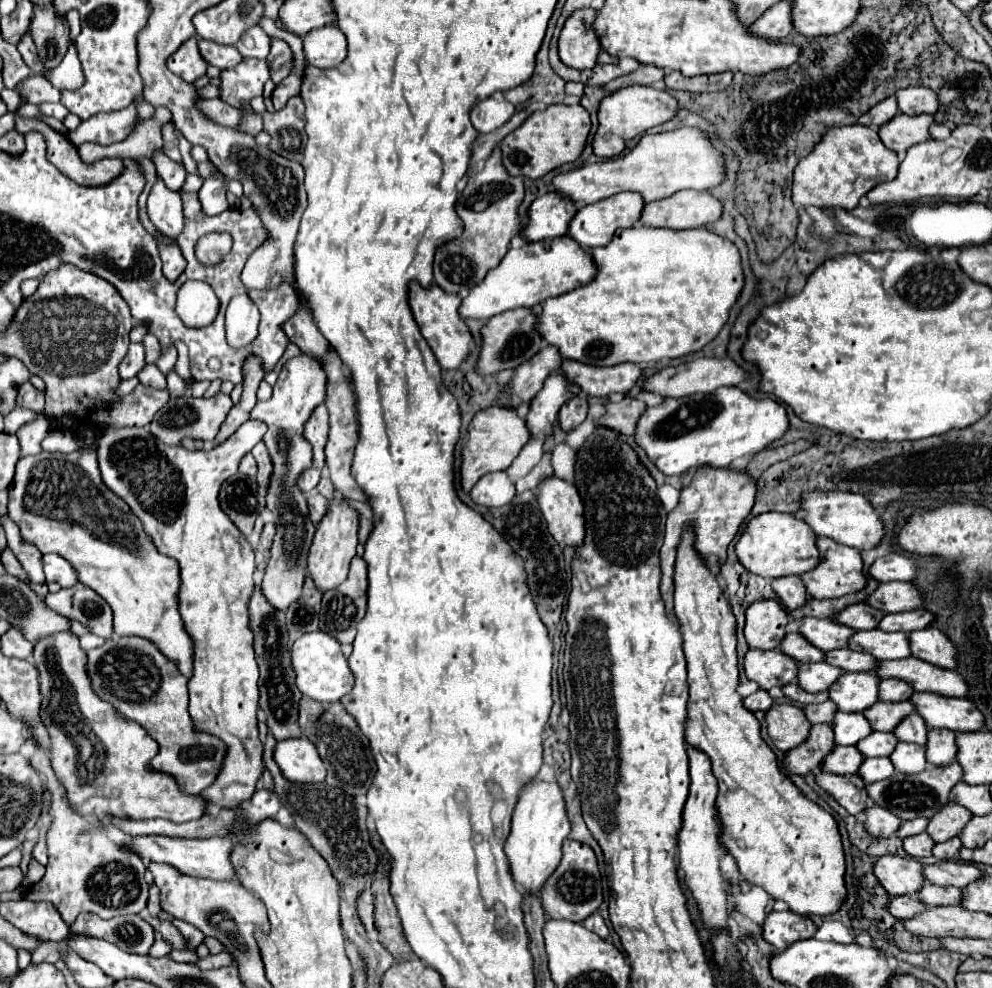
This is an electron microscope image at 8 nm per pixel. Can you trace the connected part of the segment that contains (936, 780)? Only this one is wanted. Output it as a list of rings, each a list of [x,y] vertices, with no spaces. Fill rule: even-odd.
[[[951,762],[947,766],[931,766],[929,764],[921,774],[895,772],[887,780],[869,784],[867,796],[873,804],[879,804],[879,806],[891,810],[901,820],[913,820],[917,816],[931,818],[949,802],[949,792],[961,778],[963,778],[963,768],[957,762]]]

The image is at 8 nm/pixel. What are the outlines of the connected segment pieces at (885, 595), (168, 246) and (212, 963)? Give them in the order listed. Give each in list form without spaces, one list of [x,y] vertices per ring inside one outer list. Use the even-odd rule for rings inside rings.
[[[885,582],[867,596],[865,604],[883,612],[905,612],[921,608],[921,598],[915,586],[909,582]]]
[[[159,234],[157,244],[159,244],[161,260],[163,260],[163,274],[169,280],[177,280],[179,274],[185,270],[185,258],[183,258],[177,242],[167,238],[167,236],[163,236],[163,234]],[[163,240],[167,240],[167,242],[163,242]]]
[[[223,951],[215,955],[209,954],[204,959],[197,960],[197,966],[199,966],[201,970],[210,970],[232,964],[235,964],[233,957],[227,951]]]

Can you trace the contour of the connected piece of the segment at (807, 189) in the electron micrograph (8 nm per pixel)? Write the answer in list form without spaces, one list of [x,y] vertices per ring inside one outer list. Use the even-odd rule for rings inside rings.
[[[861,124],[831,128],[809,156],[799,160],[793,178],[793,202],[807,208],[843,208],[853,210],[859,198],[879,182],[889,182],[897,176],[897,154],[881,142],[877,130]]]

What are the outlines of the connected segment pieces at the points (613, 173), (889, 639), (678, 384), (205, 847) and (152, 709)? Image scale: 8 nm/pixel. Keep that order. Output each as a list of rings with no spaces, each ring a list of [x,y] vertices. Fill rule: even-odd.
[[[685,126],[671,132],[645,134],[639,144],[623,156],[563,172],[553,178],[553,190],[583,206],[625,190],[639,192],[645,202],[655,202],[673,196],[679,190],[711,190],[717,188],[723,180],[725,160],[721,150],[711,144],[707,132]]]
[[[859,630],[851,636],[849,648],[855,652],[867,652],[877,660],[897,660],[909,658],[909,640],[903,632],[883,632],[883,630]]]
[[[695,358],[693,362],[681,362],[677,366],[663,368],[655,376],[651,376],[645,384],[647,392],[657,392],[665,398],[683,398],[691,394],[709,394],[721,386],[737,386],[747,378],[747,372],[737,366],[731,358]]]
[[[135,836],[127,842],[127,848],[139,856],[145,856],[153,862],[165,862],[175,866],[179,872],[197,876],[197,878],[211,878],[211,880],[237,880],[237,872],[231,864],[231,850],[237,844],[229,838],[167,838],[167,836]]]
[[[139,636],[105,640],[103,646],[87,656],[93,690],[111,702],[117,712],[141,724],[159,744],[159,754],[151,762],[153,770],[175,776],[187,794],[199,794],[211,786],[221,770],[227,746],[221,738],[195,730],[187,710],[187,676],[179,672],[175,662],[169,662],[153,642]]]

